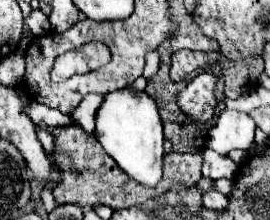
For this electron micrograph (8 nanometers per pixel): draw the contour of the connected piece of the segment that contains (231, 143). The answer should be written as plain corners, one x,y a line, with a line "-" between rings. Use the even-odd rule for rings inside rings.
226,109
218,117
218,123
208,131
206,147
220,155
228,155
232,149
248,151
254,143
254,121
240,111

